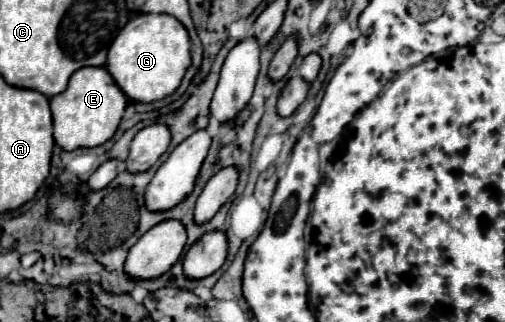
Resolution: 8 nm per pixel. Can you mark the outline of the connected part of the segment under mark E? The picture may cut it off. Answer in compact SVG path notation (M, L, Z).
M104 67L78 69L70 77L66 91L50 99L56 145L60 145L64 151L104 145L116 133L126 105L128 99L124 93L120 93L120 87L112 81L110 73Z

